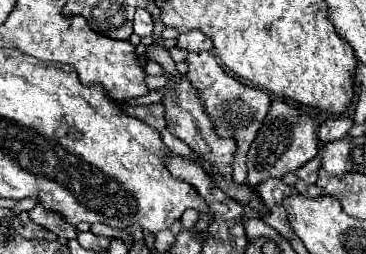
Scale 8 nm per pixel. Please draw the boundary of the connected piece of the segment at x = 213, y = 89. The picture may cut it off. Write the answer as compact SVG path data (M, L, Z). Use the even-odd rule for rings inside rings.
M209 50L189 53L186 63L189 70L185 77L193 84L193 88L197 88L201 92L203 106L209 108L207 112L209 112L209 116L213 116L211 120L215 122L215 130L221 136L235 136L237 138L237 156L233 160L233 176L239 184L243 184L247 178L245 156L249 152L251 142L257 136L257 130L261 128L261 122L263 122L263 116L267 114L271 96L269 96L269 92L265 92L257 86L243 84L235 76L227 74L221 68L221 64L217 62L215 54Z

